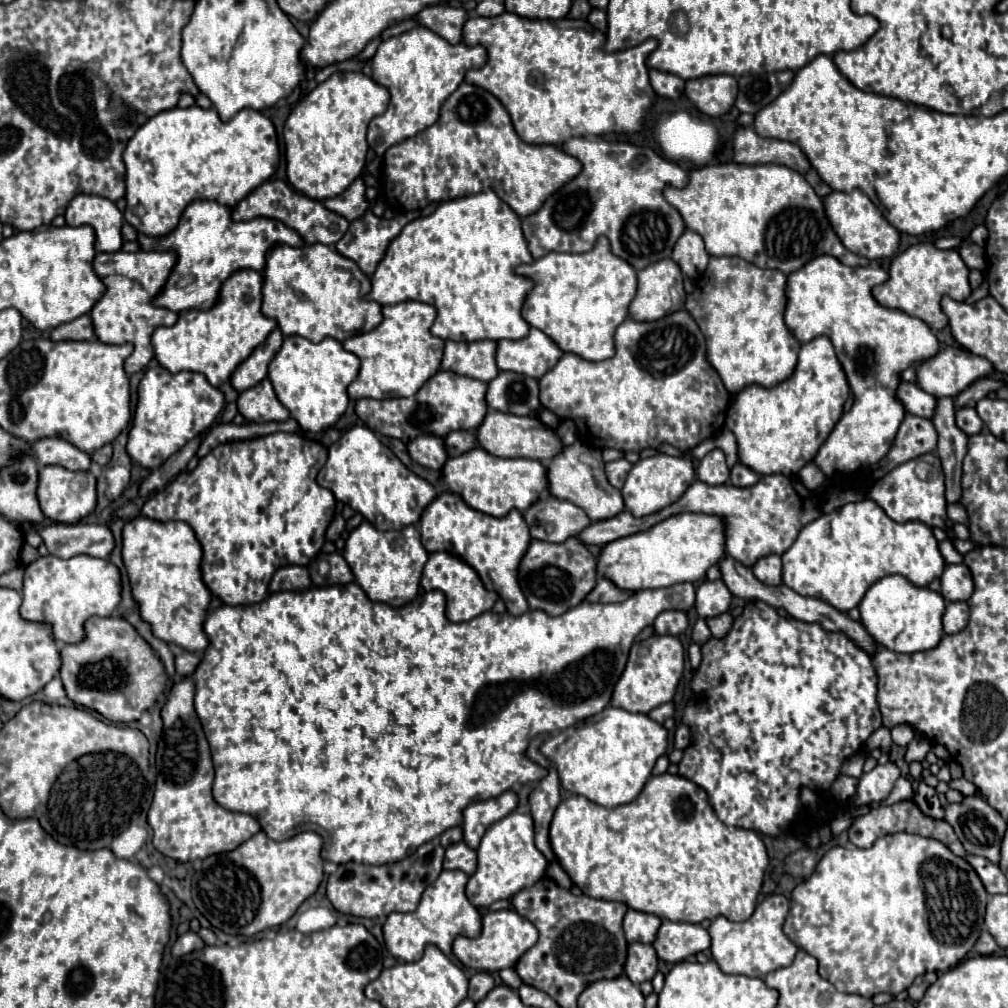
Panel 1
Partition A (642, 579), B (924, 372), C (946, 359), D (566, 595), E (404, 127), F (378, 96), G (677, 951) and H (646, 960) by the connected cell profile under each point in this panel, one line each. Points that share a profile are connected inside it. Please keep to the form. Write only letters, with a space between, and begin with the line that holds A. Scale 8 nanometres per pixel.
A
B C
D
E
F
G
H

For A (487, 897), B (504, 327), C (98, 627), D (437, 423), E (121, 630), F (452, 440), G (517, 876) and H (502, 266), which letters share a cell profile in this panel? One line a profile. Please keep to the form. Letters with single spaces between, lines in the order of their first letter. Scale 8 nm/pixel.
A G
B H
C E
D
F

